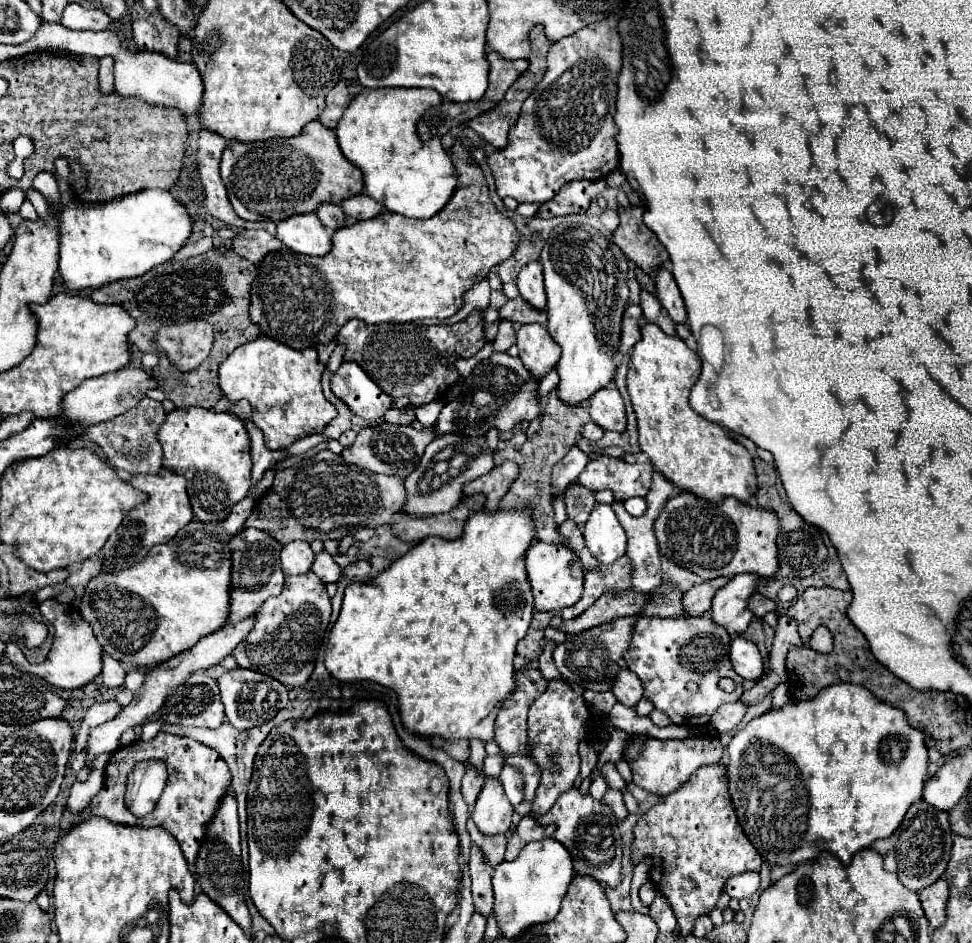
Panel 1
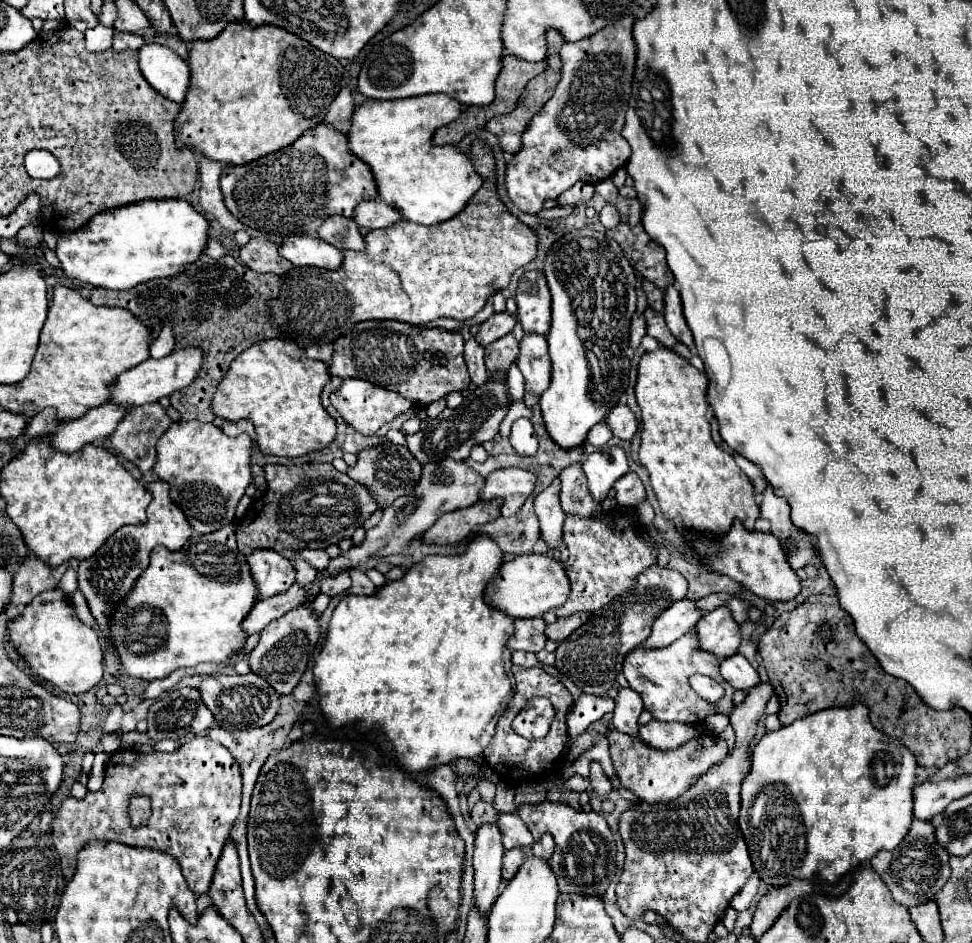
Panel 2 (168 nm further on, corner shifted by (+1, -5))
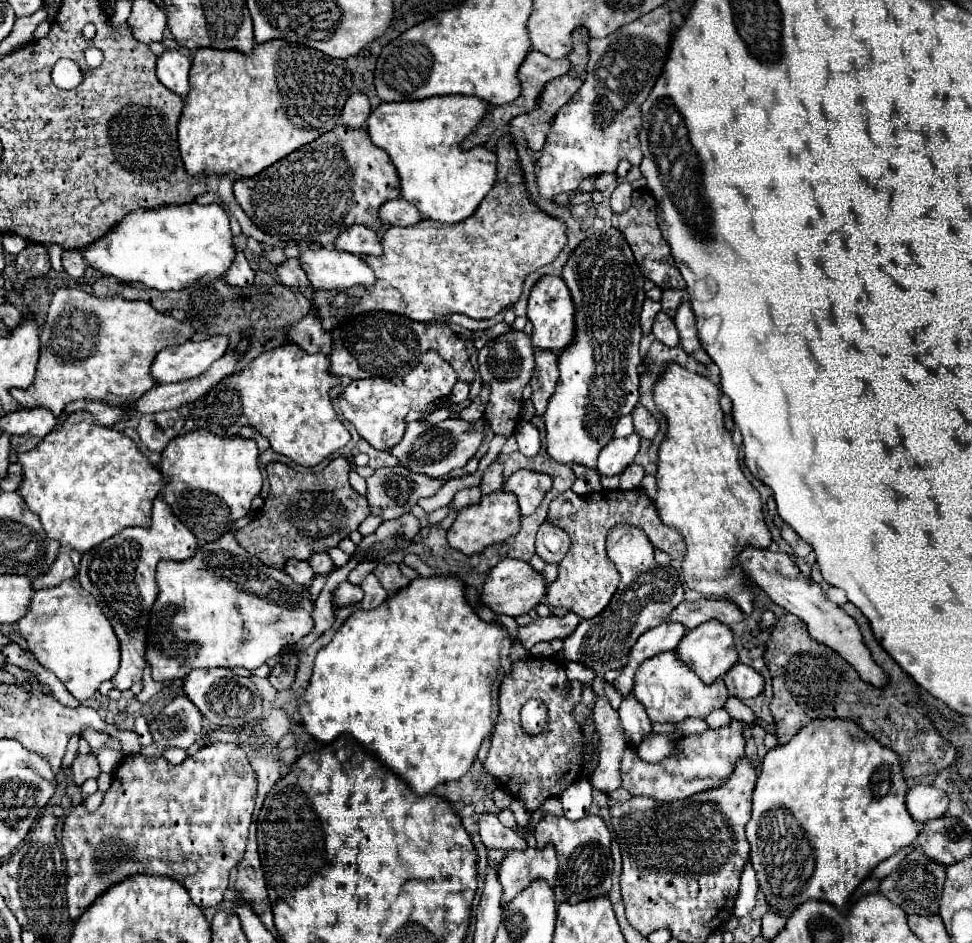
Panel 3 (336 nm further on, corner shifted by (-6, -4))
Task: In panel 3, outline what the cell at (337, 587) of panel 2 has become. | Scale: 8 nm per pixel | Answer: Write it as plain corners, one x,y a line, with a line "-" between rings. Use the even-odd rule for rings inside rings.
347,581
341,583
341,585
335,589
335,593
333,593
333,603
335,603
337,607
357,605
357,603
361,603
361,599
363,599
361,587
351,585
351,583
347,583

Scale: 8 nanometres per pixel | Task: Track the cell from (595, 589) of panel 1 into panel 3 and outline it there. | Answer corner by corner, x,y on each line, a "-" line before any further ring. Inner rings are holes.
569,489
567,493
561,493
557,499
551,501
547,521
555,527
561,527
565,533
569,533
571,539
571,547
563,557
563,561
559,563
559,575
547,589
547,601
551,607
571,609
581,619
593,619
597,613
601,613
619,585
617,569
613,561
607,557
607,549
605,549
607,531
613,525
617,523
635,525
649,535
653,547
669,553
673,559
685,557
685,541
681,533
677,533
677,529
667,527
661,521
653,501
647,497
643,489
633,489
633,491
603,489
589,495
575,495

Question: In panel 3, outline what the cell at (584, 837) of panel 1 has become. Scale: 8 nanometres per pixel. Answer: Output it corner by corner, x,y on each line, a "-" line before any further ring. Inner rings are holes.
545,815
537,829
535,829
537,849
543,849
547,843
551,843
557,851
557,885
555,885
555,901
561,903
581,903
593,897
607,895
611,889
611,871
613,871
613,859
611,859
611,833
607,831
601,817
587,815
579,821
569,821
565,817

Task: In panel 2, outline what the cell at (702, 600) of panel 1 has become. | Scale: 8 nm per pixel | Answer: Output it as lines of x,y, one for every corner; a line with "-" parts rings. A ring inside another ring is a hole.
684,598
680,602
674,602
652,626
650,638
644,642
646,648
656,648
656,646
668,646
682,638
684,634
692,632
696,622
704,616
702,610
698,610
696,600

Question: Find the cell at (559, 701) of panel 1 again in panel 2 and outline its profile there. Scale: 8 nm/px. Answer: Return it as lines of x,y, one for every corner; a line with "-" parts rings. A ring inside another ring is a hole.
532,698
522,708
522,712
514,718
512,728
528,740
538,740
548,734
554,718
556,718
556,712
548,698

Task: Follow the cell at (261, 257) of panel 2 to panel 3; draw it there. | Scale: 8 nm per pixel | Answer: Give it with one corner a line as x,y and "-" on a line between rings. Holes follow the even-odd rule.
287,259
283,265
277,267
277,275
283,285
295,287
297,291
305,291
309,287
309,279
307,279
305,271
301,269
299,259

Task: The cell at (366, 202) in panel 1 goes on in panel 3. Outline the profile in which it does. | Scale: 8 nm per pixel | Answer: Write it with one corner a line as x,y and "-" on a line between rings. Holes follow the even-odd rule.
397,197
397,199
391,199
387,201
381,211
379,211
379,217
385,225
403,225
403,227
409,227
409,225
415,225
423,219
423,215
419,213
419,209
405,201
403,197

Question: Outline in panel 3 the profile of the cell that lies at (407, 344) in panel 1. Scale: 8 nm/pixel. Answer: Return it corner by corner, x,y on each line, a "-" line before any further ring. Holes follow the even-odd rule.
371,311
353,317
351,321
335,327
331,331
333,349
329,355
331,375
347,375
351,379
367,379
367,377
403,377
407,375
419,361
419,355
427,349
435,349
459,375
461,381
471,383
475,379
475,371
469,363
465,343
449,329
443,321
417,323
405,315

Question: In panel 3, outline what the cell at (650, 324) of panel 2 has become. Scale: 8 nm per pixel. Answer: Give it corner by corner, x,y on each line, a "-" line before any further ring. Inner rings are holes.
663,311
657,313
655,323
653,323
653,335
657,337
657,341
665,343
667,347
677,347
679,345
679,333
677,327
673,323
671,317
667,317

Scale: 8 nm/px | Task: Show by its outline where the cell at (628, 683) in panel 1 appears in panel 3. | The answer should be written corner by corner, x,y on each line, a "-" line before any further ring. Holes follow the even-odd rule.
633,695
623,699
619,707
619,721
629,747
637,747
651,733
651,721
643,705
639,705
639,701
635,701

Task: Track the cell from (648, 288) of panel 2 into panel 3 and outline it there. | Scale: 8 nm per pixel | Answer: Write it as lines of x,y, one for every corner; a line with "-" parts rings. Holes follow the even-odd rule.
667,289
663,291
663,297
661,297
661,307
663,311
669,315
669,317
675,317
681,301
683,301
683,291
677,291
677,289

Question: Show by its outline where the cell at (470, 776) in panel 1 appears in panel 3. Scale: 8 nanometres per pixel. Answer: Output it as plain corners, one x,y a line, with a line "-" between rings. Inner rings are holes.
485,813
479,819
479,835
485,847
489,849
499,849
499,851
511,851
511,849
525,849
527,841
521,839
517,833
513,833
511,829
503,827
497,819
497,815

